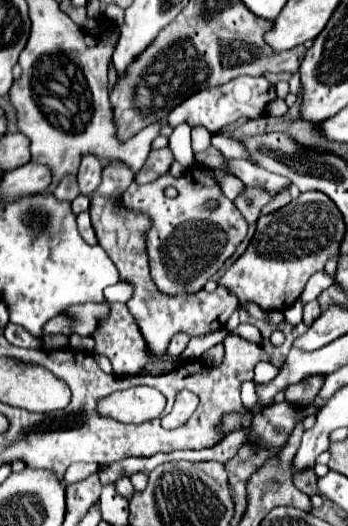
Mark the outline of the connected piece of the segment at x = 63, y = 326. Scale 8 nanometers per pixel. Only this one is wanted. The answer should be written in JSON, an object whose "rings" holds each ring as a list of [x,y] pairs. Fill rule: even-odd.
{"rings":[[[56,316],[52,320],[48,320],[48,324],[44,326],[44,334],[66,334],[70,336],[70,322],[66,316]]]}

